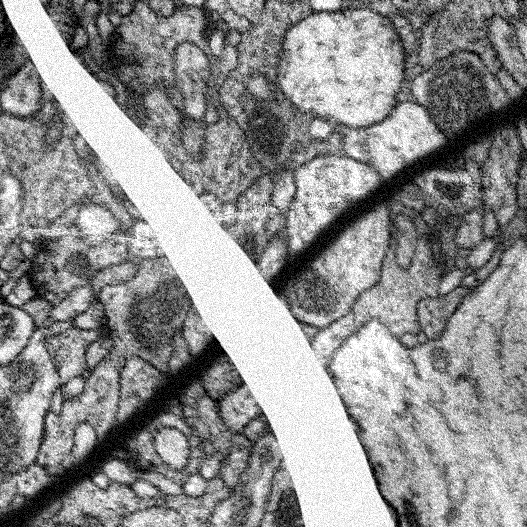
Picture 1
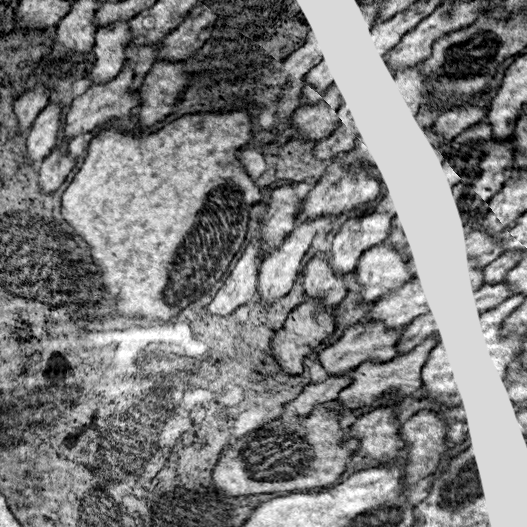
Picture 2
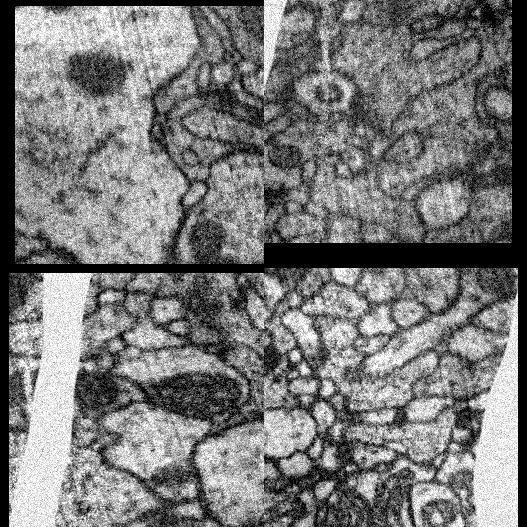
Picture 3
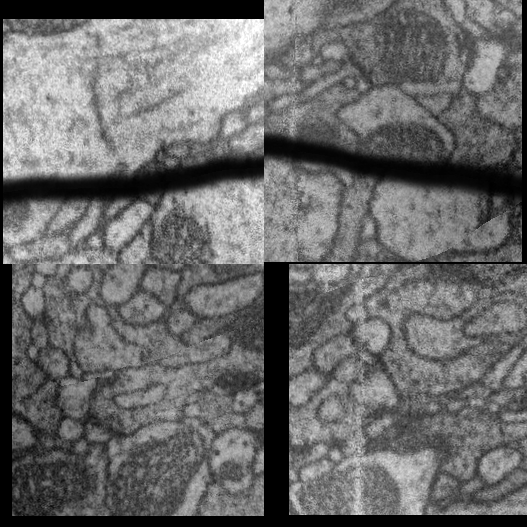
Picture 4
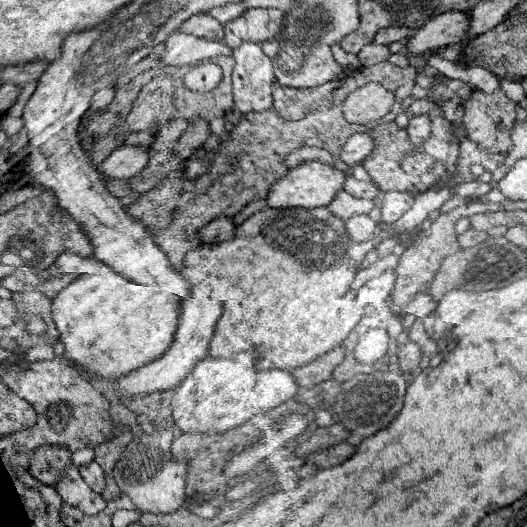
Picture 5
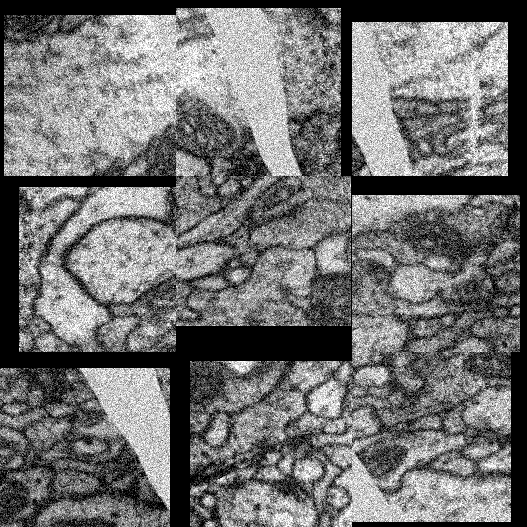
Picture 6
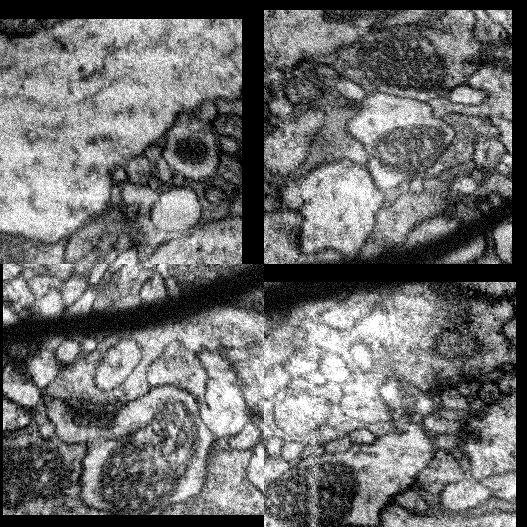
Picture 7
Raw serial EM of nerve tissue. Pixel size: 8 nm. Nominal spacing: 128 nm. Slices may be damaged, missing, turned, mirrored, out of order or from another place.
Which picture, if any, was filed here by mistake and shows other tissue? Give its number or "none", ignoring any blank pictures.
2

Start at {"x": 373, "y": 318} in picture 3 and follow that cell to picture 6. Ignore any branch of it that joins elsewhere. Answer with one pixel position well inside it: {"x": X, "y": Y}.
{"x": 308, "y": 471}

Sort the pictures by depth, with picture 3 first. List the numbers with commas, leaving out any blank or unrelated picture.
3, 1, 4, 7, 5, 6

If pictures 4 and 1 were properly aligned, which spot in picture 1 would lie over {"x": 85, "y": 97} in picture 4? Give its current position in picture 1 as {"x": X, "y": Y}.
{"x": 504, "y": 400}

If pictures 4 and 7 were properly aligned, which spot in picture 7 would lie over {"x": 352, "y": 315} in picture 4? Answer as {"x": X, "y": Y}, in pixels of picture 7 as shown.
{"x": 303, "y": 337}

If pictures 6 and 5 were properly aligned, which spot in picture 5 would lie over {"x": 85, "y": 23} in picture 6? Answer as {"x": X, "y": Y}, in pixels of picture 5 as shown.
{"x": 480, "y": 515}

